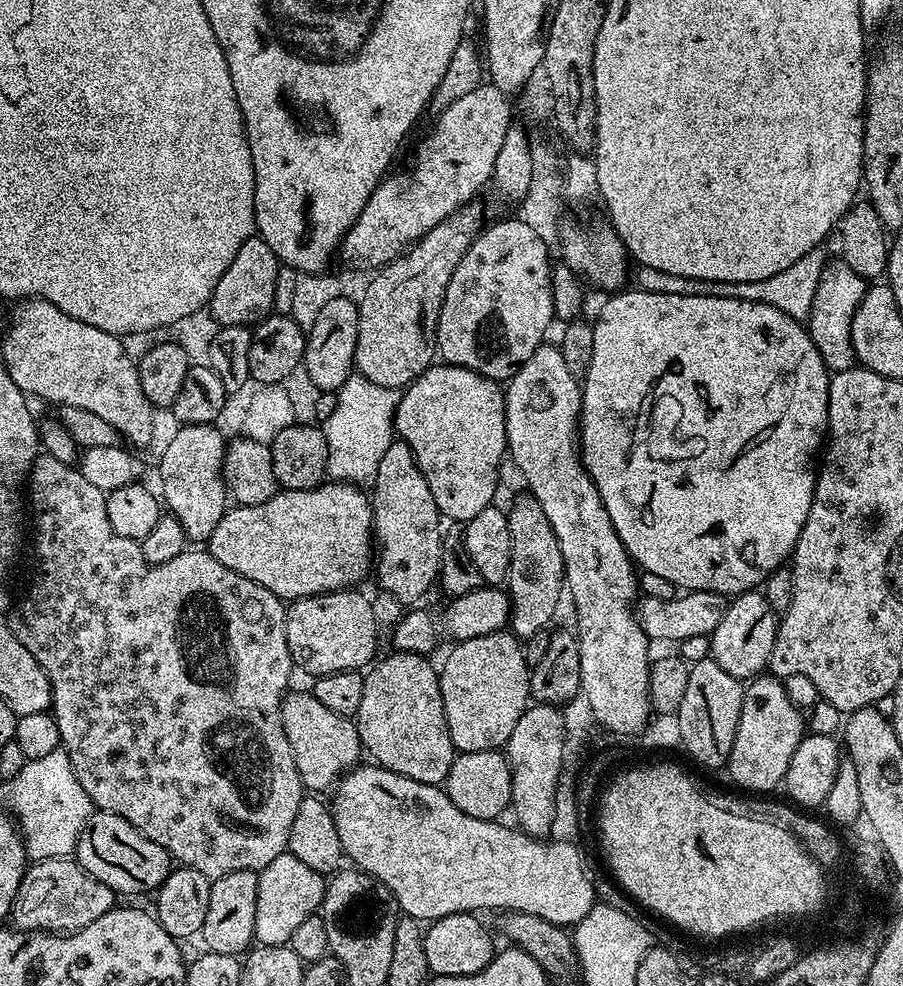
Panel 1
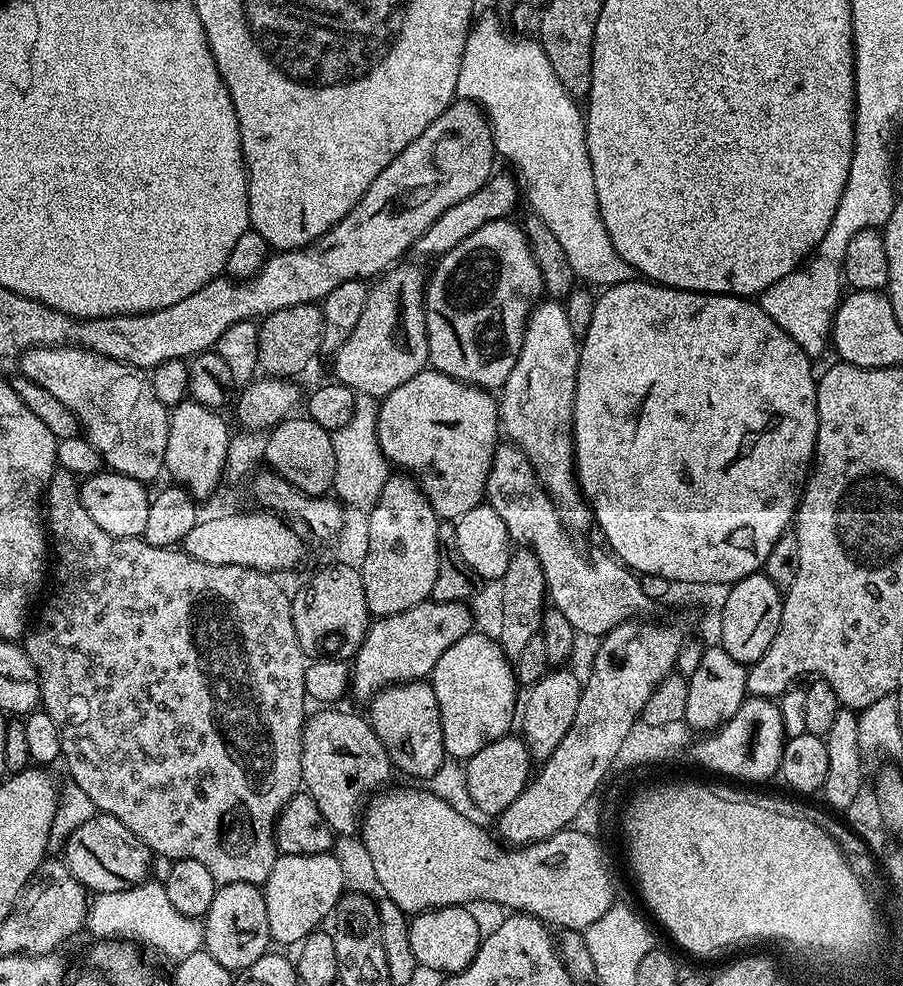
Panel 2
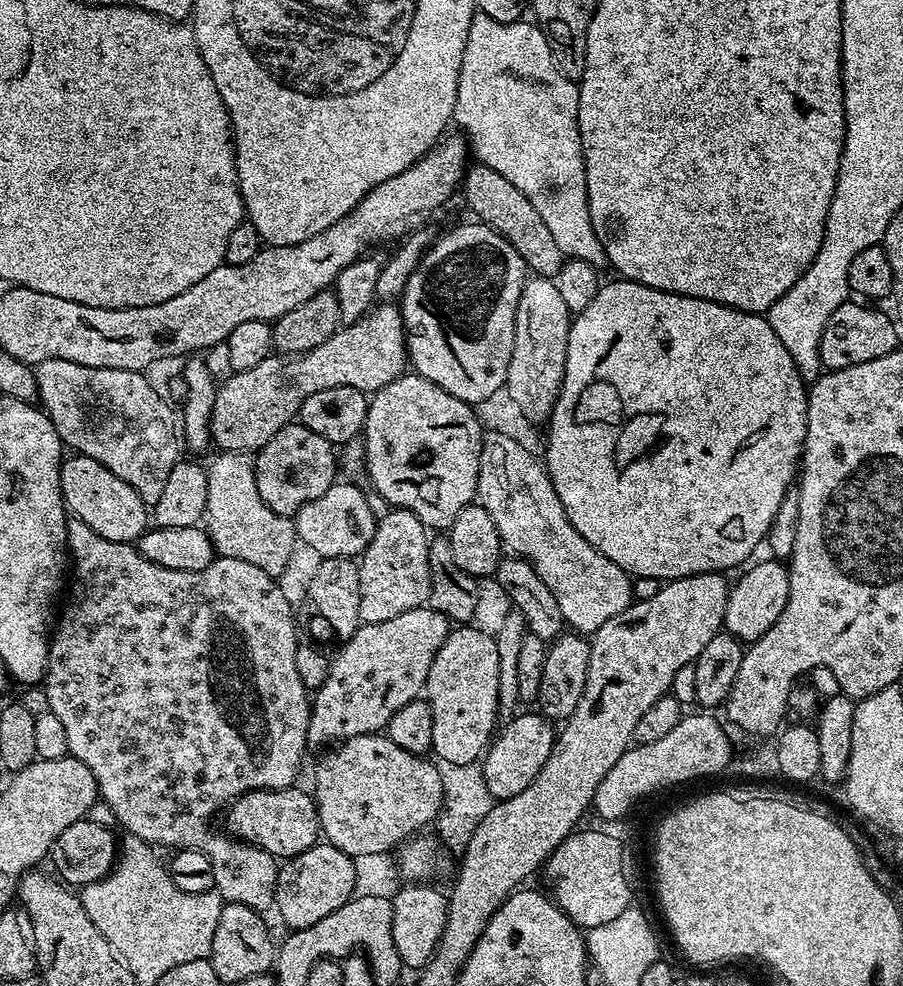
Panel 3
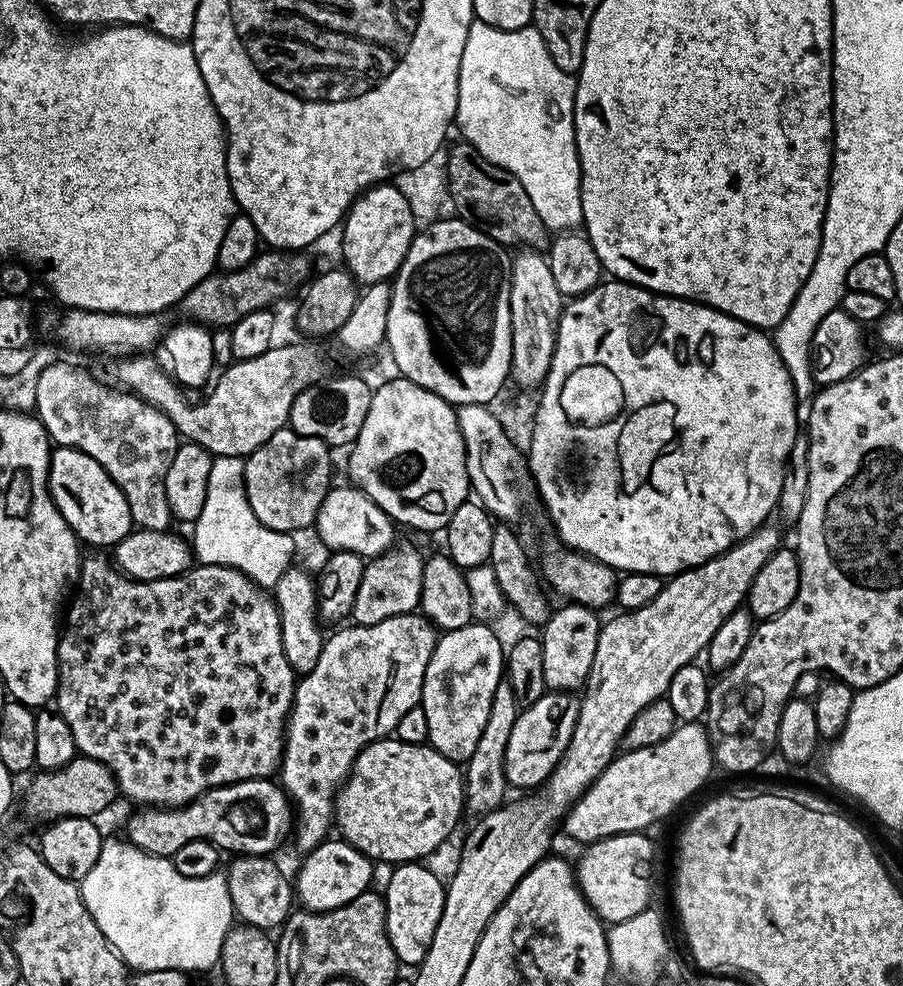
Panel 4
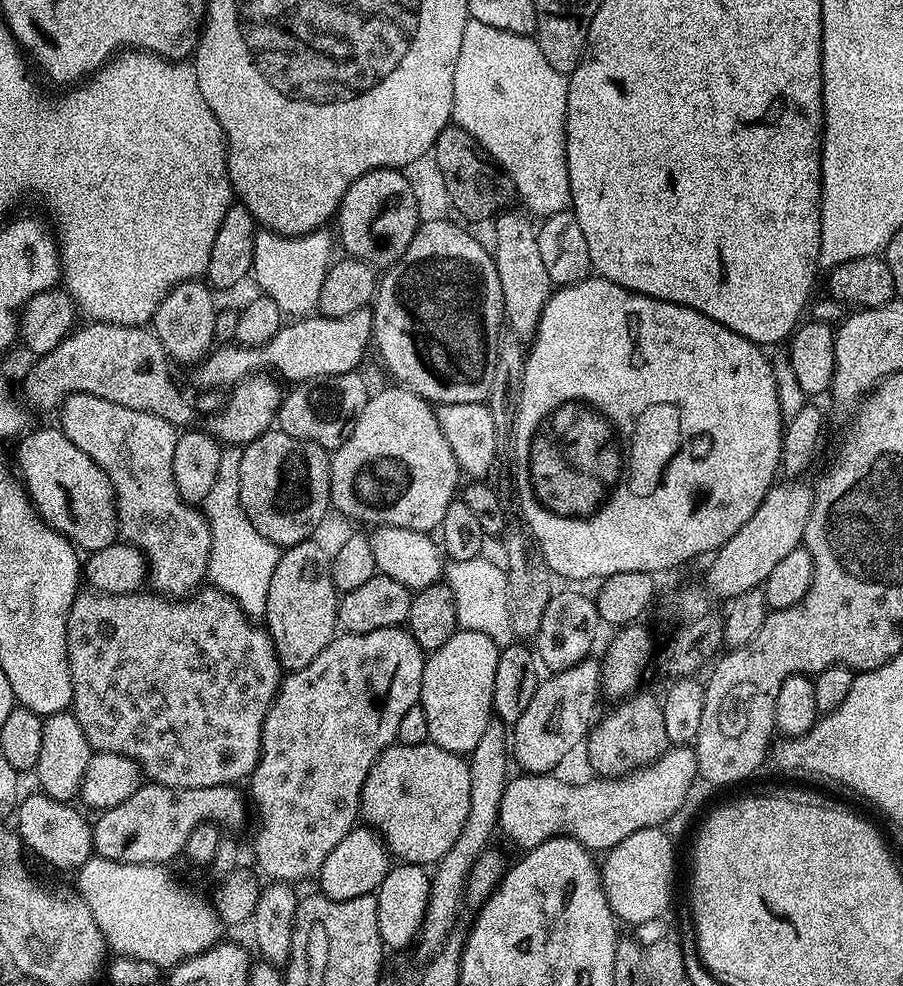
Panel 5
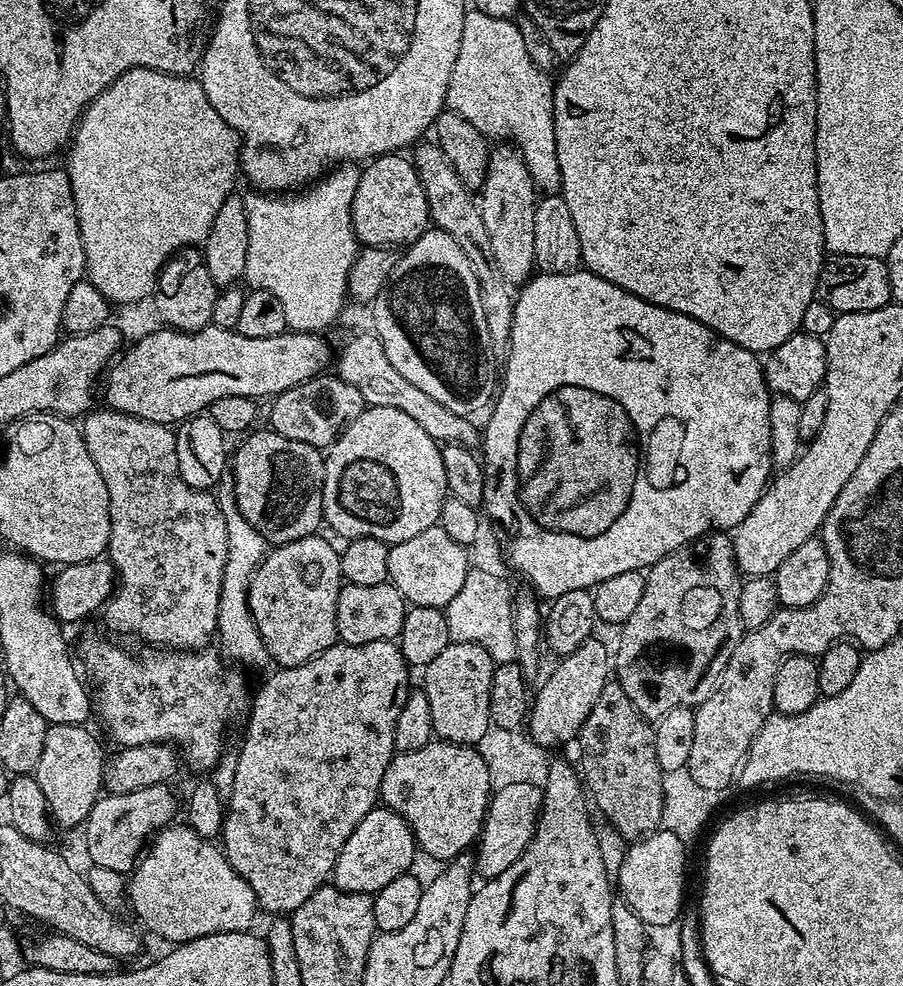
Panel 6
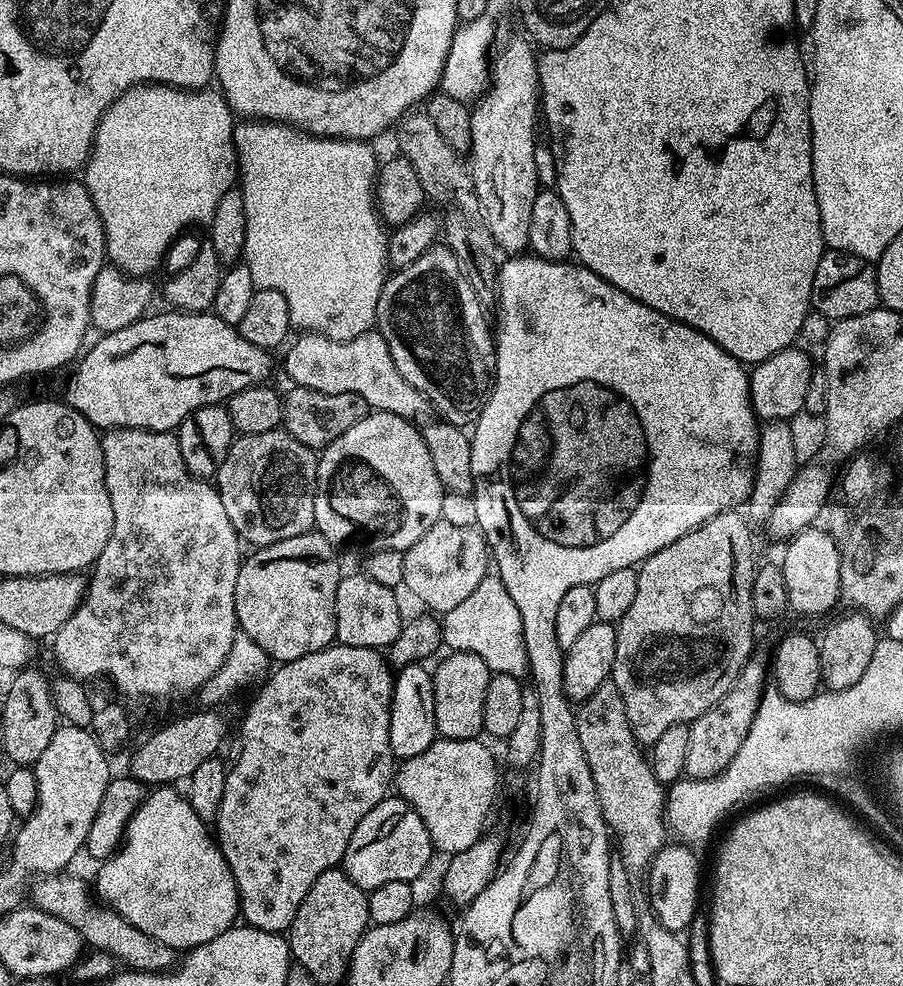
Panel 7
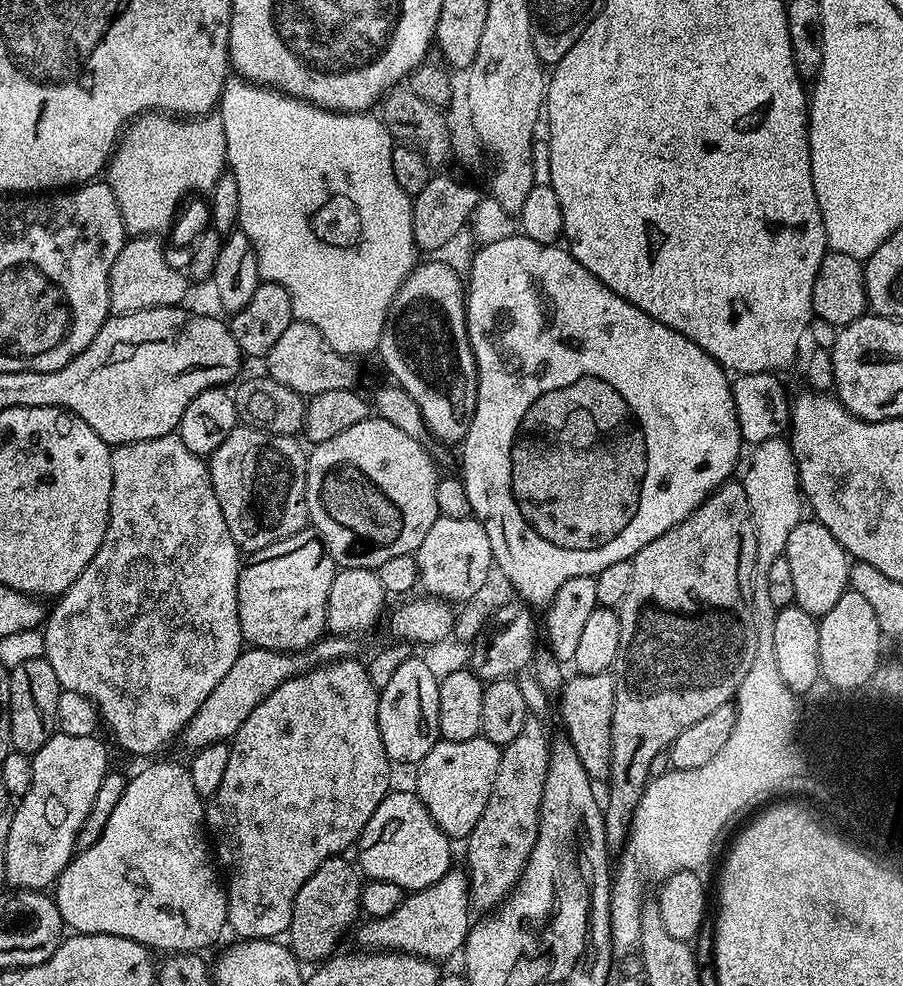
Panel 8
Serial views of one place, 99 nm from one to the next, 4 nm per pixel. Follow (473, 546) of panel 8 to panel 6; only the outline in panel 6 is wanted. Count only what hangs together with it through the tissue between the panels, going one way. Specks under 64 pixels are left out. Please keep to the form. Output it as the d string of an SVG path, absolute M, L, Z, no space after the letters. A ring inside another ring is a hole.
M439 526L422 530L422 534L414 534L414 538L406 538L406 542L388 549L388 579L413 608L430 606L444 610L462 589L469 569L469 549L454 542Z

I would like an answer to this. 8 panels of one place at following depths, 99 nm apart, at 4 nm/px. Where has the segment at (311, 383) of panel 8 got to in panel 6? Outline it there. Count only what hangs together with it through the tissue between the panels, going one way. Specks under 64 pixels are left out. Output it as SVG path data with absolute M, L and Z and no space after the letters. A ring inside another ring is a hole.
M368 330L361 336L356 336L341 352L339 349L334 368L343 380L358 389L365 405L373 408L390 406L394 410L402 410L402 414L414 418L414 422L418 422L418 426L422 426L422 430L426 430L426 434L430 434L430 438L441 445L472 446L475 440L477 443L478 428L471 424L473 421L469 417L454 414L454 410L446 410L442 402L434 402L430 394L418 390L414 382L406 382L406 378L402 378L402 374L394 370L394 365L390 363L390 358L386 358L386 350L382 350L382 342L376 337L375 331Z

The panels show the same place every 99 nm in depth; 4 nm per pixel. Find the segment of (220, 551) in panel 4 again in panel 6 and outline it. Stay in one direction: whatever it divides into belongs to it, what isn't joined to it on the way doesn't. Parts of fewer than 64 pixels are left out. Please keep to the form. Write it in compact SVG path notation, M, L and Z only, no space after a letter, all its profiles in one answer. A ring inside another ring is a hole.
M224 471L222 478L216 483L214 495L222 512L222 518L226 518L226 566L223 570L222 594L219 596L216 624L218 641L220 640L222 644L220 650L233 663L264 666L269 664L271 656L266 650L265 643L262 642L262 636L258 633L253 615L249 612L248 586L256 573L256 567L263 562L269 551L270 545L262 534L258 534L258 530L250 526L250 522L246 522L246 518L242 518L234 494L234 478L231 471Z

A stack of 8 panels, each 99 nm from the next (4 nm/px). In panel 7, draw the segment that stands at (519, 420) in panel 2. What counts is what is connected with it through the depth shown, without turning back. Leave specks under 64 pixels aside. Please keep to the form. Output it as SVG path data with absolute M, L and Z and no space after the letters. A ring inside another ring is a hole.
M523 35L520 36L508 36L495 45L490 56L490 83L484 95L475 101L471 109L473 134L470 171L473 184L476 187L478 202L484 212L486 226L493 235L495 247L500 250L505 248L505 253L508 254L520 254L528 248L530 213L534 210L536 193L542 188L538 170L534 170L534 150L538 143L535 132L536 120L538 124L540 86L540 79L536 73L538 56L535 51L532 53L533 45Z

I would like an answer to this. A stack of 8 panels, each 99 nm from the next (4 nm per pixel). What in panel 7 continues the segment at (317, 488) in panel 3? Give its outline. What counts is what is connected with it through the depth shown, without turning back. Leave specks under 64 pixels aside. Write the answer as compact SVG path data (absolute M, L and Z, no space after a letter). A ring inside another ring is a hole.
M283 430L266 434L237 435L233 439L226 458L214 477L222 507L230 518L230 526L239 534L245 545L265 548L267 544L294 538L303 532L313 531L314 498L316 497L316 462L318 456L313 449L302 446L291 434Z

